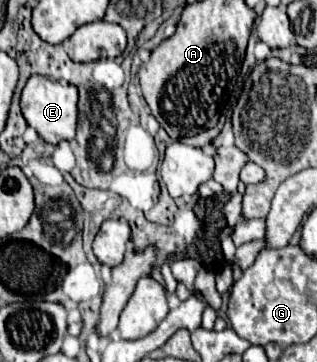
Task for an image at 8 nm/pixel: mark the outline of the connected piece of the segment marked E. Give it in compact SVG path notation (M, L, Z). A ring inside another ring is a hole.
M31 76L21 92L21 112L27 124L35 128L45 142L59 144L61 140L73 140L77 126L77 88L53 82L45 76Z

